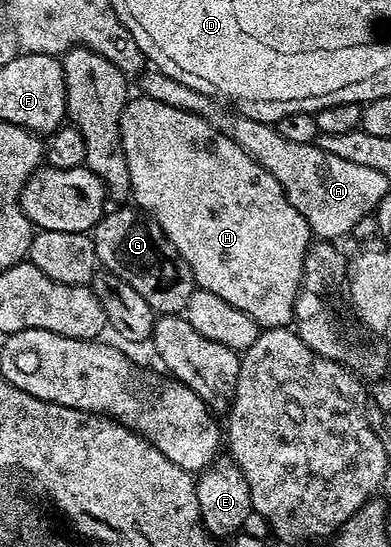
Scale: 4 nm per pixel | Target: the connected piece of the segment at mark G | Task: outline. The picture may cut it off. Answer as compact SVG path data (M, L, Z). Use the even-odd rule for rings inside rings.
M137 208L129 209L111 209L103 213L102 219L93 228L92 237L101 269L110 270L106 272L132 284L132 288L148 300L155 315L182 314L188 304L188 296L192 296L196 289L188 264L153 218Z

